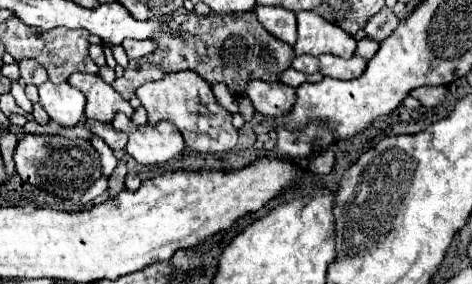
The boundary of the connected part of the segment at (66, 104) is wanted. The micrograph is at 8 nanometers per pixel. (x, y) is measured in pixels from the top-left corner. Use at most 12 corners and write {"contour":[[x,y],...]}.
{"contour":[[68,82],[40,90],[42,108],[58,124],[74,126],[86,98]]}

